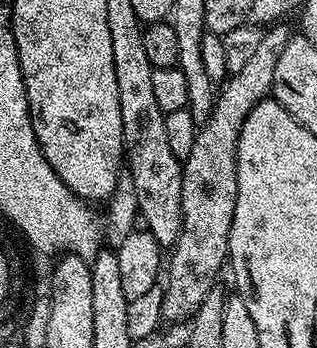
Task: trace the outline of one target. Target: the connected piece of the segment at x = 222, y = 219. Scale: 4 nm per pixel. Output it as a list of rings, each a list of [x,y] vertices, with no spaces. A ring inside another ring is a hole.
[[[273,24],[262,33],[259,48],[251,56],[250,62],[243,67],[243,72],[229,74],[227,81],[220,87],[217,95],[217,102],[213,105],[213,111],[209,113],[209,118],[200,123],[195,144],[191,147],[191,156],[181,167],[181,183],[183,192],[181,193],[181,234],[177,242],[171,247],[170,256],[167,258],[167,274],[169,279],[164,279],[163,289],[163,319],[166,323],[181,322],[193,317],[193,313],[203,304],[207,297],[207,292],[211,292],[213,286],[218,285],[217,273],[221,270],[221,265],[226,265],[229,256],[229,233],[231,224],[235,216],[235,200],[237,199],[237,145],[239,144],[239,132],[243,132],[243,120],[261,102],[270,97],[275,80],[275,64],[279,60],[279,52],[289,43],[291,31],[285,24]]]

